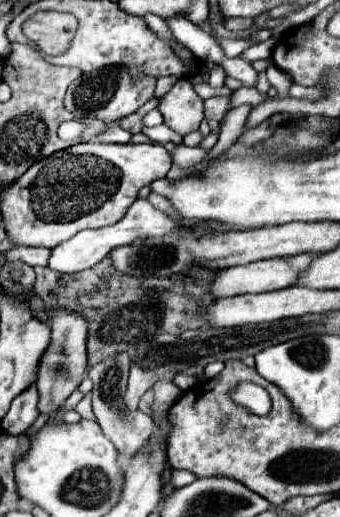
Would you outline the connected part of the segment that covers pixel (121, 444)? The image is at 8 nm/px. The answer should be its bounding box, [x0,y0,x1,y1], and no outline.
[88,353,158,457]

